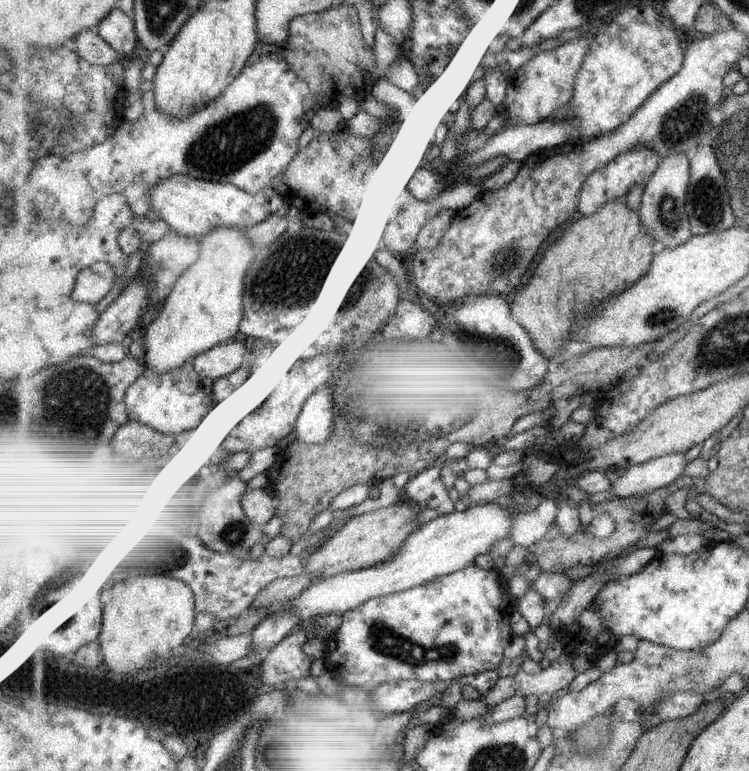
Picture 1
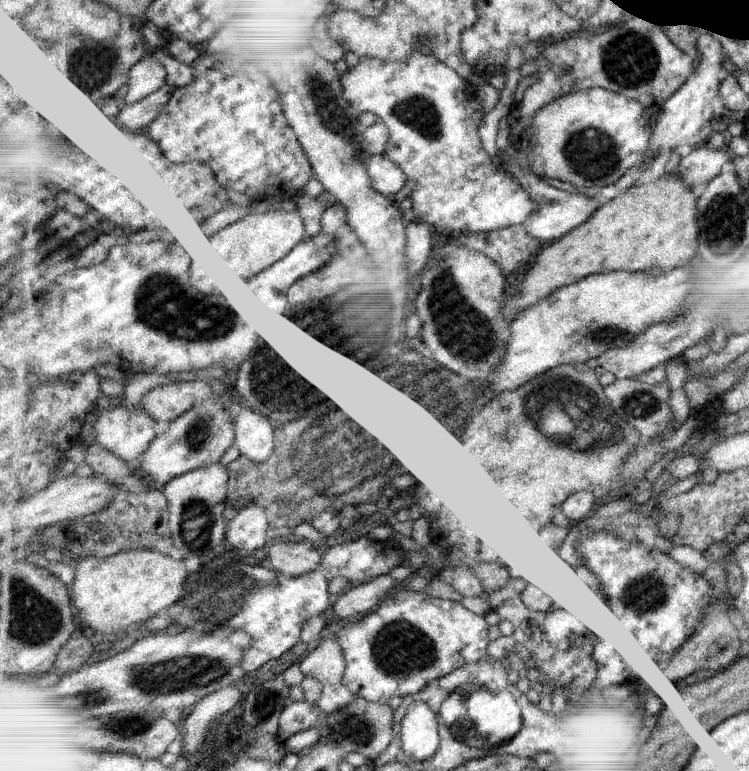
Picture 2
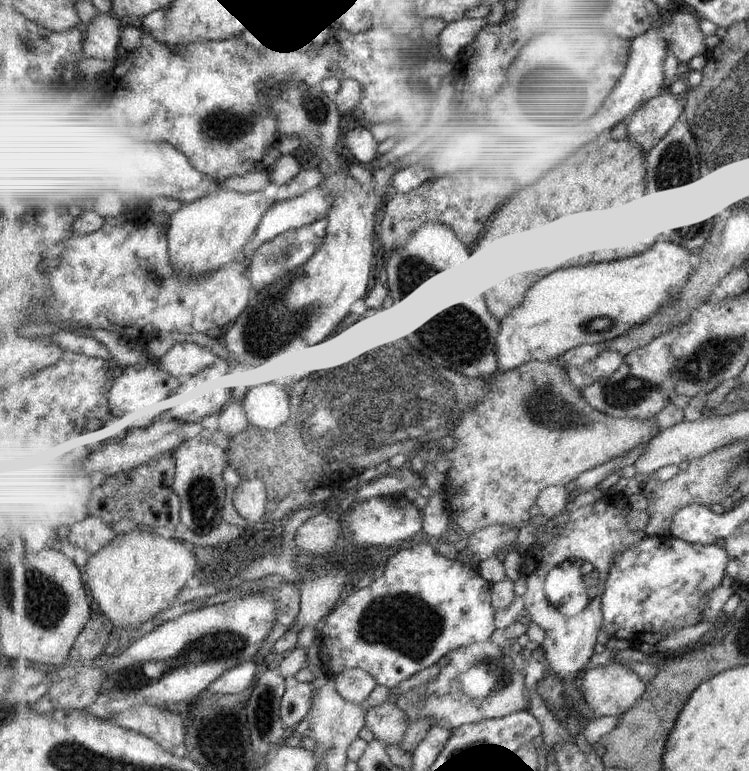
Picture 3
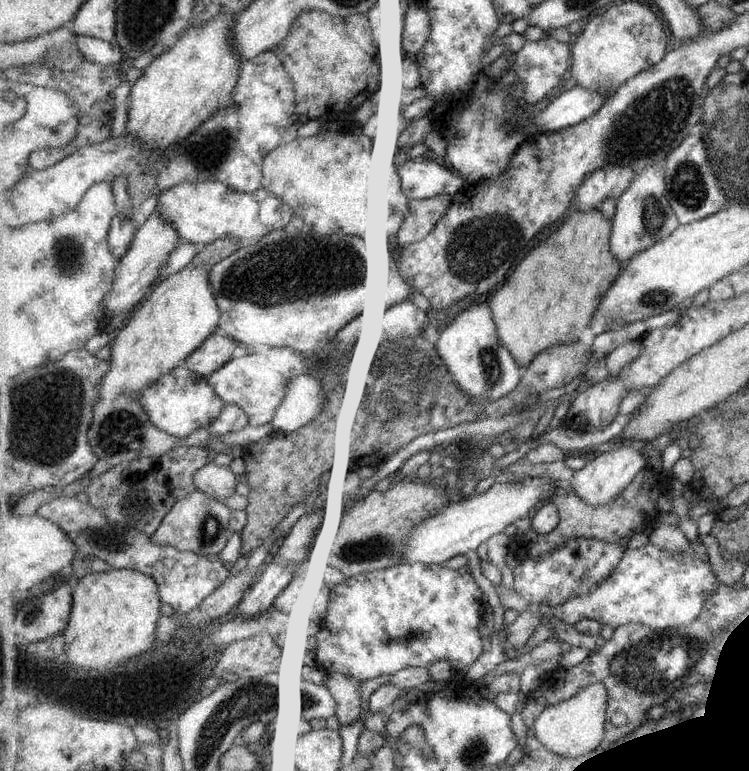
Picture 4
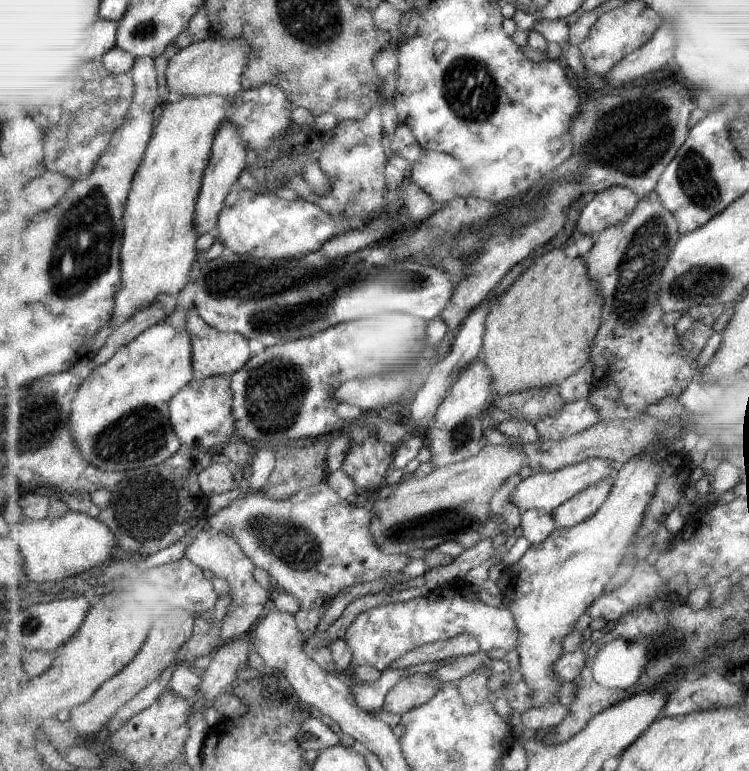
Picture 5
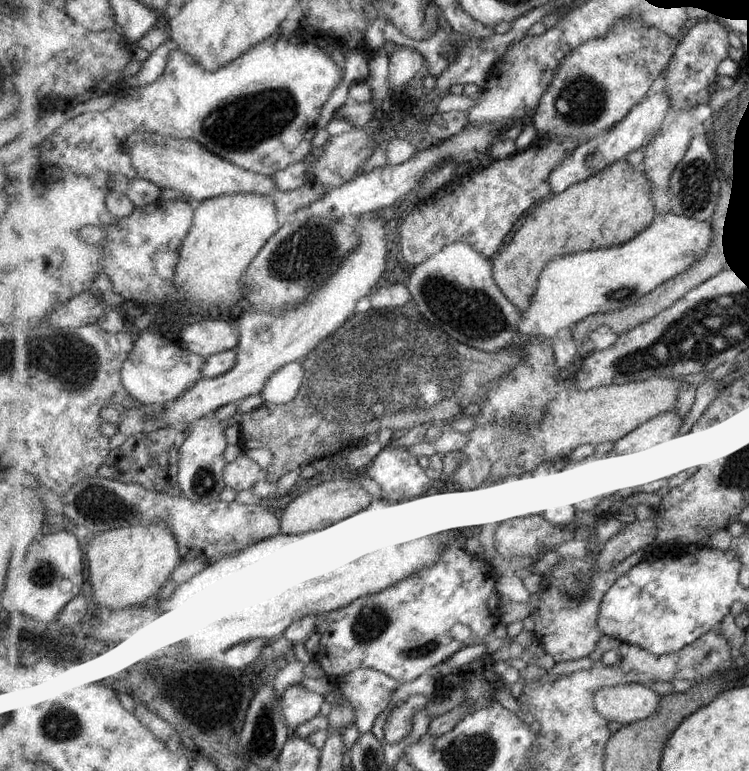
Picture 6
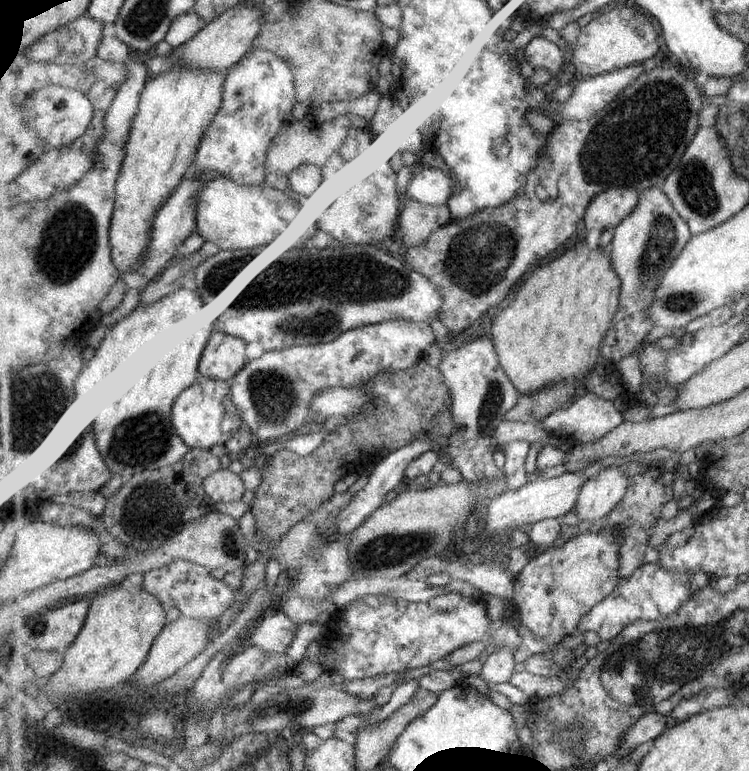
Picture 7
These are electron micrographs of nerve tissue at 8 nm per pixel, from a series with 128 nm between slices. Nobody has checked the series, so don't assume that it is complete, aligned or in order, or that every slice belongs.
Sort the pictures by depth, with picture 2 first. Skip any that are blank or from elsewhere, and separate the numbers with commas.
2, 3, 6, 1, 4, 7, 5

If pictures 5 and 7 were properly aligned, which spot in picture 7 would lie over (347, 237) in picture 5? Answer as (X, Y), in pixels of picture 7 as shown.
(353, 243)

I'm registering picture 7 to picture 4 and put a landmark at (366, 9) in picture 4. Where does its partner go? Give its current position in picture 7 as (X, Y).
(366, 2)

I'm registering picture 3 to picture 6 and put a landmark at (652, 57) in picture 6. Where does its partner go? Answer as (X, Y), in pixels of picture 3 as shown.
(628, 48)

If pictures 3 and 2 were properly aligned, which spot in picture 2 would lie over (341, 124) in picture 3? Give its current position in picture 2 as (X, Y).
(386, 162)

